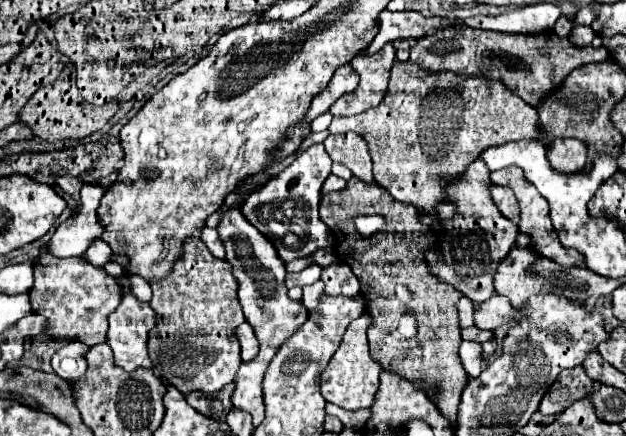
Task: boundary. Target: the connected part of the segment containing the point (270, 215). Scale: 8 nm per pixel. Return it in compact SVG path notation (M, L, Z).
M322 143L306 149L298 159L286 167L280 175L272 177L264 187L250 193L242 203L242 215L260 229L276 247L282 261L292 261L298 257L308 257L318 249L332 249L336 235L322 223L318 215L320 187L330 175L332 159Z

